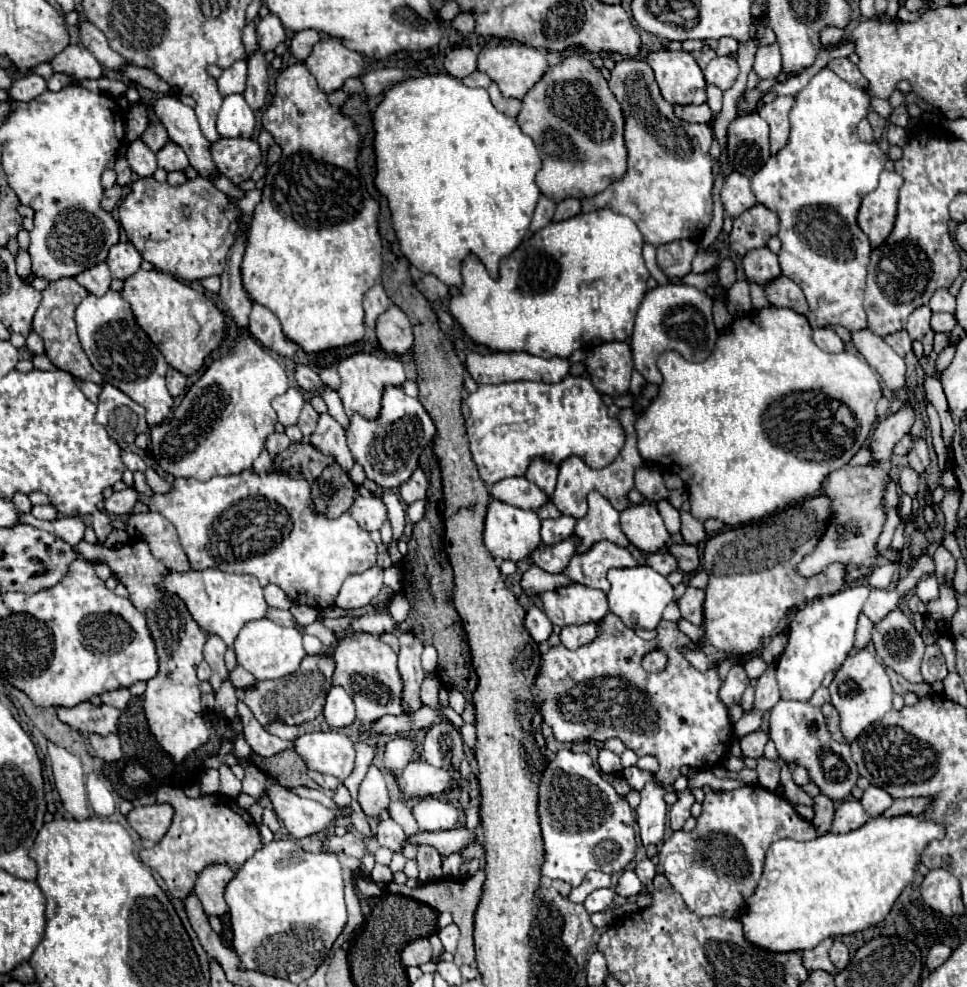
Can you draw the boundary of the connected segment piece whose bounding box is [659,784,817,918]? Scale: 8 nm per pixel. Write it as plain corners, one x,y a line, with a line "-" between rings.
757,784
731,792
709,792
705,794
697,826
691,832
673,832
663,840
659,866
691,912
733,918
757,886
767,848
783,838
813,840
815,836
813,824
803,820
783,796

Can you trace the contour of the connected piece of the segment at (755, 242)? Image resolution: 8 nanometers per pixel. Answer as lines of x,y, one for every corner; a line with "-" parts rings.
757,204
745,214
733,220
733,230
729,234
729,246
735,258
743,258
755,248
765,248
769,238
779,230
777,216
765,206

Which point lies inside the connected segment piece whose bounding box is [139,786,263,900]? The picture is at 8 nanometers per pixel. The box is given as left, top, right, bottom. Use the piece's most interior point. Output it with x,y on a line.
220,831

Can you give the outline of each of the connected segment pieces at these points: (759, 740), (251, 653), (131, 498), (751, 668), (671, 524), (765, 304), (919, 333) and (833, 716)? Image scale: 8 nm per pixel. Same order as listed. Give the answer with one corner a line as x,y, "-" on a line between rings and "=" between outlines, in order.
755,730
753,734
741,738
741,750
749,758
761,758
767,742
769,742
769,734
763,730
=
267,618
261,620
251,620
247,622
235,642
235,654
237,654
237,662
249,670
257,680
269,680
269,678
281,678
287,674
293,674
303,656
307,654
303,648
303,640
301,640
301,632
297,628
285,628
279,626
=
127,488
123,492
113,492
107,500
105,500
105,510
107,514
113,514
113,516
123,516
123,514
129,514
137,502
137,490
133,488
=
753,656
745,662
745,672
749,678
759,678
765,672
765,668
767,668
767,664
763,662
761,656
=
659,502
657,508
659,508
659,514
661,514
661,518
663,518
665,528
669,530
669,534
677,534
679,526
681,526
679,510
675,510
673,506
669,506
669,502
=
755,282
751,284
751,302
753,302
753,310
763,310
763,308
769,308
769,300
765,296
765,290
761,286
757,286
=
919,306
907,320
905,330
909,332
911,340
921,340
929,332
929,320
931,320
931,310
929,306
=
823,704
823,706
821,706
821,712
825,714
825,718
827,718
827,722
829,722
829,730
833,730
833,736
835,736
839,742
843,742
845,738
843,738
841,730
839,730
839,714
837,714
837,710
835,710
831,704

